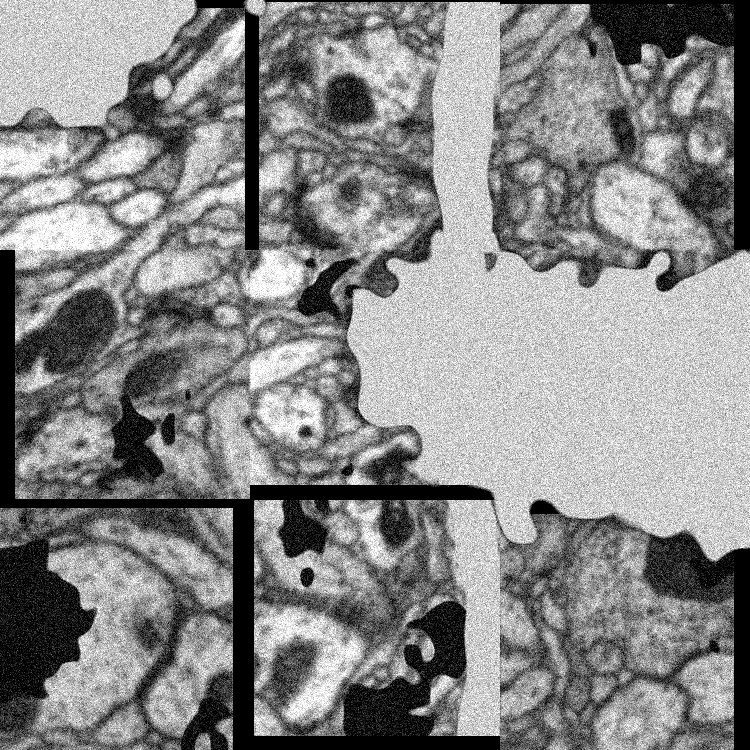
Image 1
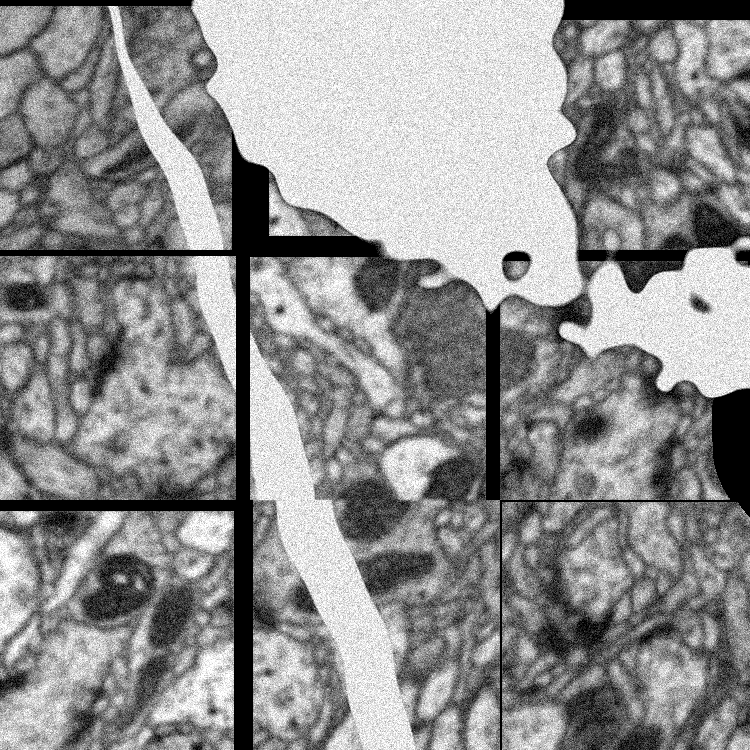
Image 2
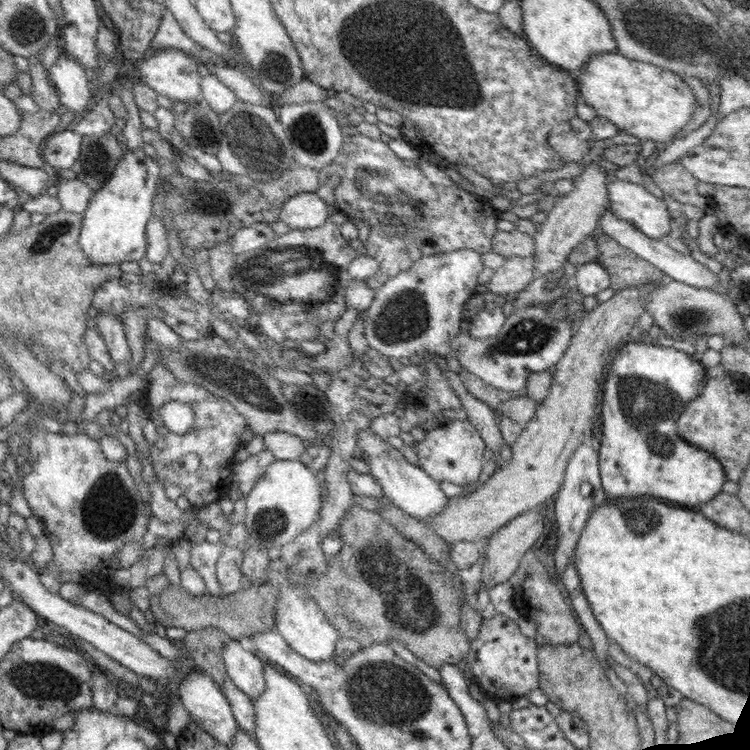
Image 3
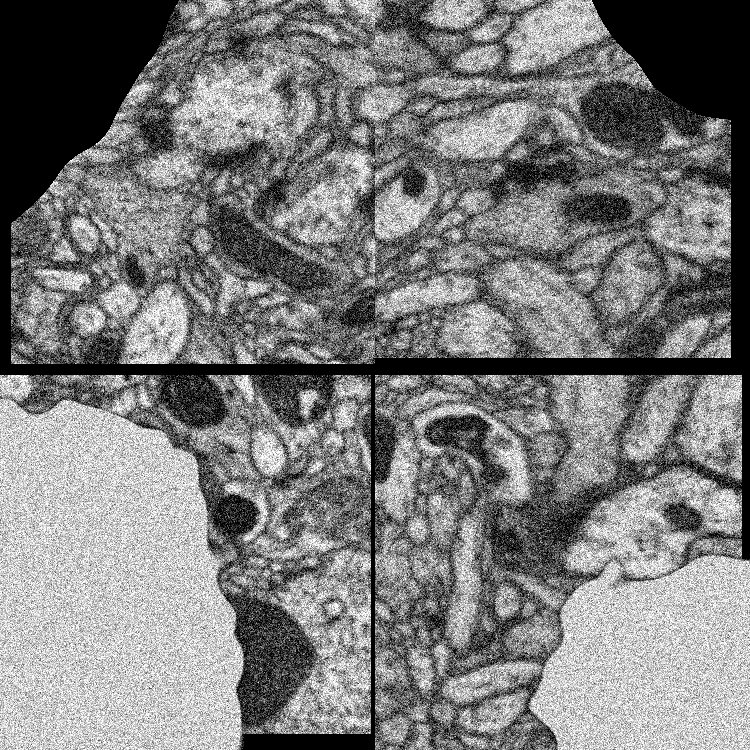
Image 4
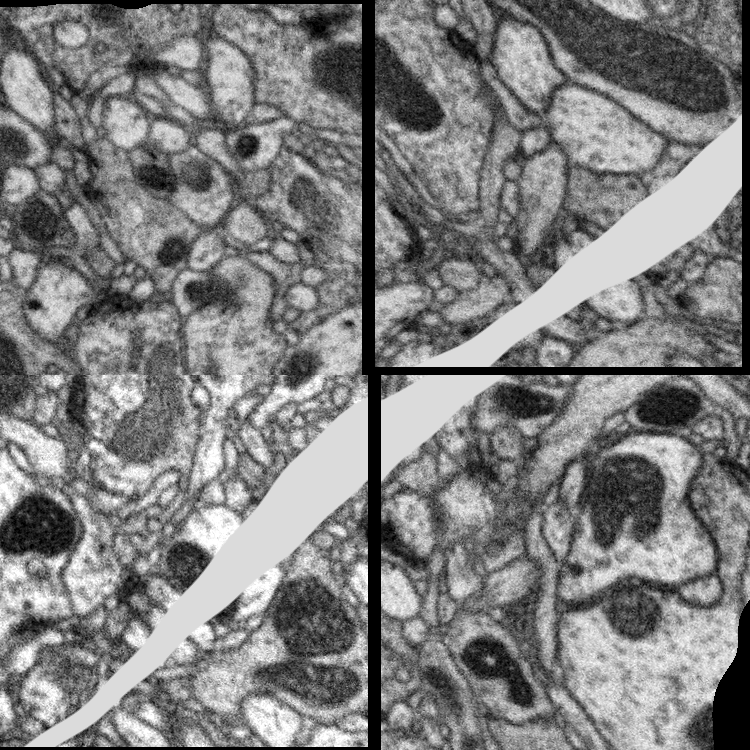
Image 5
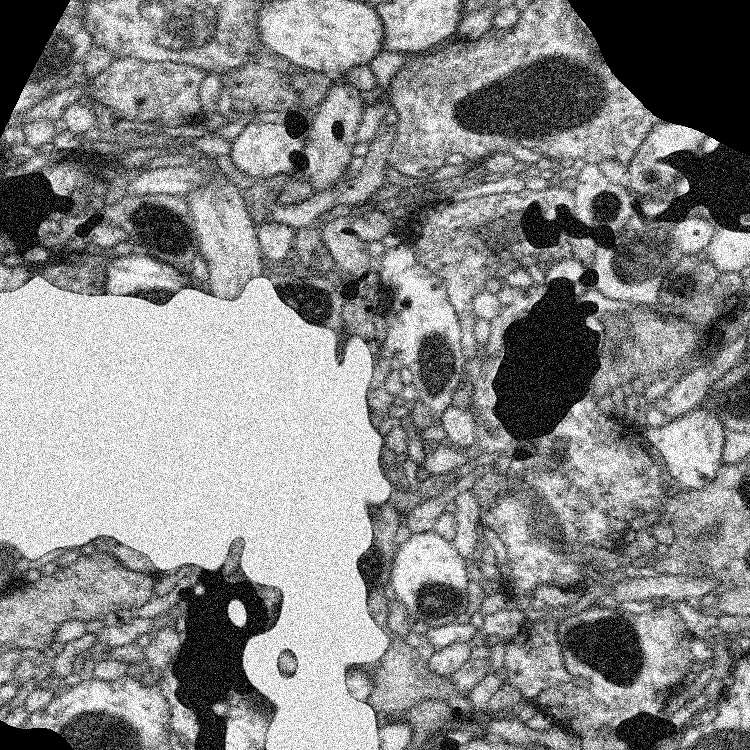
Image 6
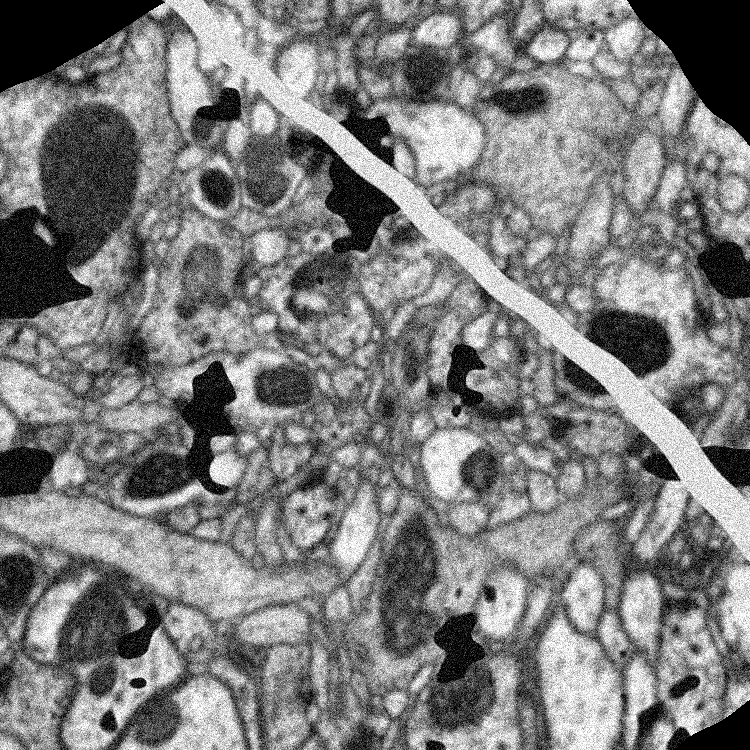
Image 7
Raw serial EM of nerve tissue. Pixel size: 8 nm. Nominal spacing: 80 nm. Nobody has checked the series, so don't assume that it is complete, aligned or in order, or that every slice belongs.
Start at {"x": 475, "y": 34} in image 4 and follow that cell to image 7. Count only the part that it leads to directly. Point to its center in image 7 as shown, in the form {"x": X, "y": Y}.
{"x": 609, "y": 631}

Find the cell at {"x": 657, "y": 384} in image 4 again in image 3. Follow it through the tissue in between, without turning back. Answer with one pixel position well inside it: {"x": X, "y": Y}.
{"x": 572, "y": 512}

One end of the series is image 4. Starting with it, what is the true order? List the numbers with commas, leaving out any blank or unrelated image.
4, 1, 3, 7, 6, 5, 2

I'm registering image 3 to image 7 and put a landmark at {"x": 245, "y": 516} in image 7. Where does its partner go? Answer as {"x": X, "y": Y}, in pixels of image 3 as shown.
{"x": 501, "y": 414}

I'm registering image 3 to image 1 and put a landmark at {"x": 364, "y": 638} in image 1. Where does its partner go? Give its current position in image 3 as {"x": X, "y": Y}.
{"x": 617, "y": 341}

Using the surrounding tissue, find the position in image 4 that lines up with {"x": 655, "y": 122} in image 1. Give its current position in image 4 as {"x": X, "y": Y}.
{"x": 112, "y": 279}

